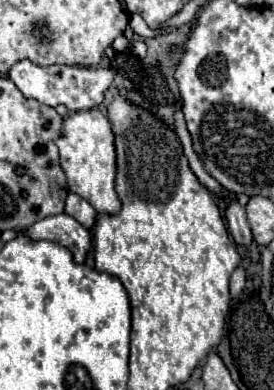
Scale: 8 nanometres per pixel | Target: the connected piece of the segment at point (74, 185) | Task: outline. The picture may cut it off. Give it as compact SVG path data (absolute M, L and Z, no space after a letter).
M94 107L64 117L62 137L56 141L56 147L60 151L60 165L66 173L68 189L84 197L98 213L104 215L118 213L122 203L116 195L116 149L112 123L106 111Z

